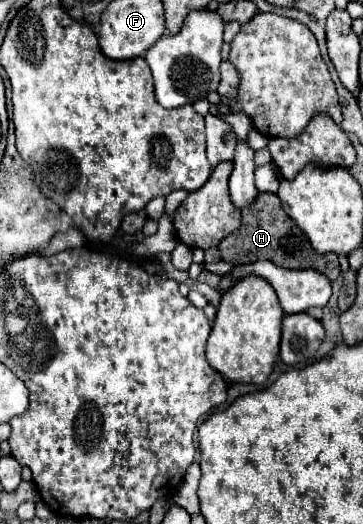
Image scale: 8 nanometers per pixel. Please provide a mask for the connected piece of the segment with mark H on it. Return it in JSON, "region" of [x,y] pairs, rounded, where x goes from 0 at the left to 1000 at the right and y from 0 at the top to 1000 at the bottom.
{"region":[[[716,368],[694,395],[667,399],[661,437],[645,441],[634,452],[617,452],[601,468],[601,475],[606,475],[606,494],[623,502],[645,502],[645,506],[694,502],[705,494],[738,494],[766,510],[871,513],[887,525],[898,525],[909,536],[926,536],[937,525],[931,487],[871,483],[860,475],[848,452],[837,448],[837,441],[793,414],[793,406],[777,399],[777,387],[749,368]]]}

